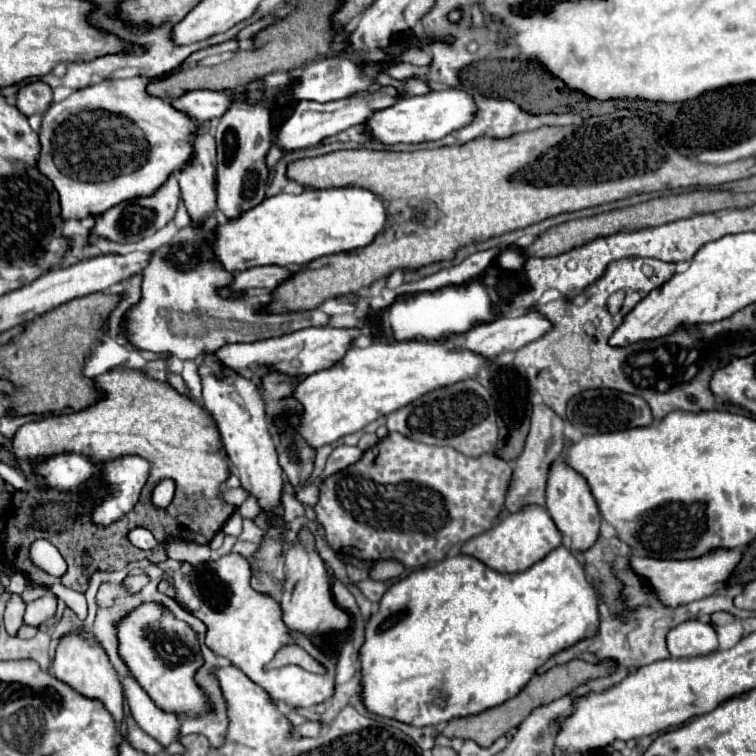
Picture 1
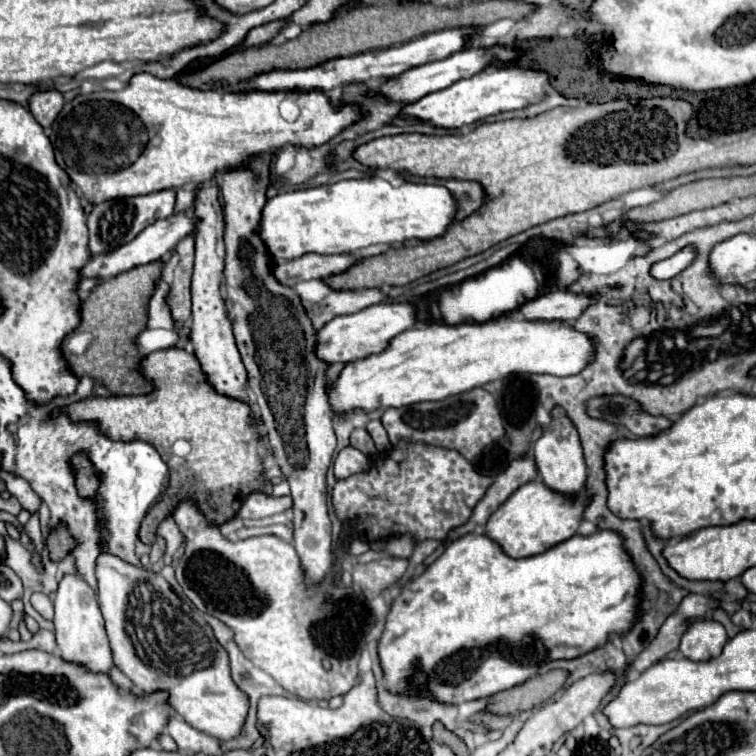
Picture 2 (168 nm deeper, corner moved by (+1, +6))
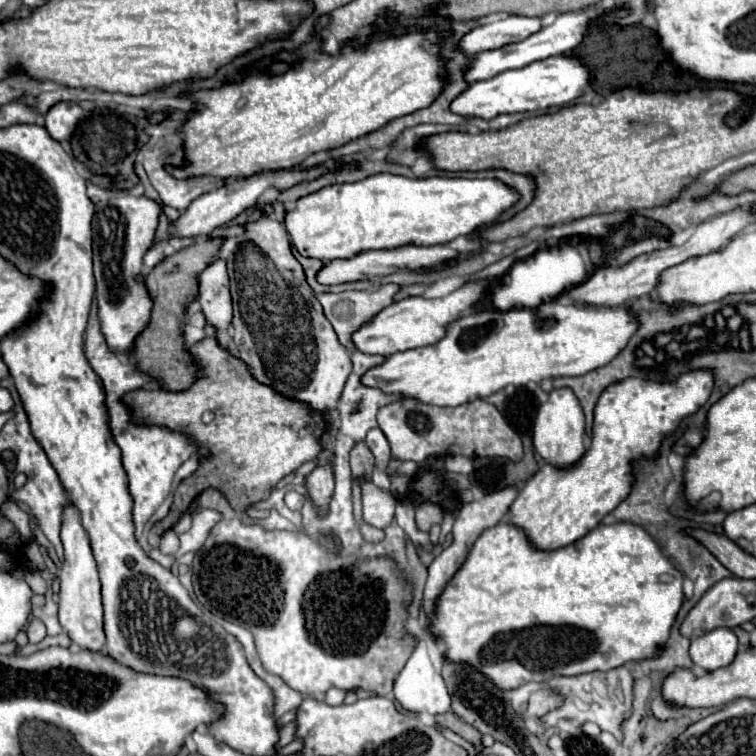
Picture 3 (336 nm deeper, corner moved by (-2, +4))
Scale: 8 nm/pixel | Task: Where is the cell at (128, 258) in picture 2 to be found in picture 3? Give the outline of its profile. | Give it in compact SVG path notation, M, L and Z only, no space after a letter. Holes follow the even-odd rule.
M313 166L309 170L297 170L297 168L291 168L291 170L277 170L277 172L259 172L259 174L253 174L249 178L237 178L235 182L227 184L227 186L221 186L213 192L207 192L203 194L201 198L193 200L191 206L181 214L181 218L177 222L171 224L171 228L175 230L177 236L201 236L201 234L209 234L211 230L231 222L233 218L237 218L241 212L253 208L259 200L259 196L267 190L267 188L275 188L275 190L287 190L287 188L293 188L297 184L303 184L303 182L311 182L311 180L317 180L321 176L327 174L327 168L325 166Z

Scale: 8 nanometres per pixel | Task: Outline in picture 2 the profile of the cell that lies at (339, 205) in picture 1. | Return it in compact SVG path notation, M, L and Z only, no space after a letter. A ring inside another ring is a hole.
M360 178L360 180L340 180L328 186L316 186L316 188L304 188L304 190L292 190L292 192L280 192L274 198L270 198L262 210L262 218L258 224L258 238L268 248L270 260L274 266L274 278L282 286L294 286L304 280L312 278L328 278L332 274L340 274L348 270L356 260L356 256L346 256L344 252L354 252L372 244L402 244L406 240L432 240L436 236L442 236L452 222L456 212L456 200L444 186L434 184L414 184L404 182L402 186L392 186L390 182L382 178Z

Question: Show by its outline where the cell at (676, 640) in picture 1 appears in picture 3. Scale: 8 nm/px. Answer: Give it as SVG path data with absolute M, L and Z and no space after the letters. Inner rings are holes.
M715 628L701 638L691 642L691 660L695 666L713 672L717 668L729 666L737 656L739 642L733 630L729 628Z

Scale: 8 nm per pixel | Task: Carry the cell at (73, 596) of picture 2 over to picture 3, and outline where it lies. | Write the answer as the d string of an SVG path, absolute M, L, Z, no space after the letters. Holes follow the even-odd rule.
M67 504L63 510L61 524L61 542L65 548L65 560L59 570L61 592L59 592L59 622L67 630L73 644L85 650L99 652L105 644L103 634L103 606L101 606L101 582L97 572L97 562L93 558L93 550L89 544L89 534L81 526L79 510L73 504Z

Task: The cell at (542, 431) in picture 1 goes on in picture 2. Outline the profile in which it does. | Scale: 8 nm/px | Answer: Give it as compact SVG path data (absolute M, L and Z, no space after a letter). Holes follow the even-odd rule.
M522 456L522 460L512 460L508 464L506 472L502 472L502 474L498 474L494 478L494 484L488 488L486 496L474 508L472 518L466 524L462 524L460 528L452 530L450 538L452 540L460 538L460 536L472 532L476 526L484 526L488 516L500 504L504 504L520 486L524 486L524 484L528 484L528 482L532 482L536 478L538 478L538 470L536 470L536 464L534 464L534 460L530 456Z

